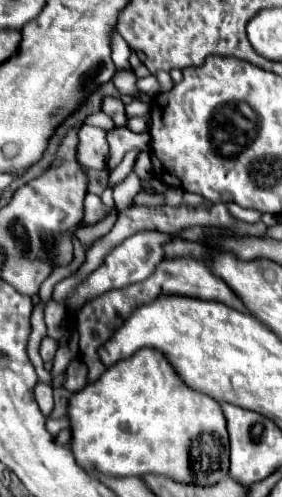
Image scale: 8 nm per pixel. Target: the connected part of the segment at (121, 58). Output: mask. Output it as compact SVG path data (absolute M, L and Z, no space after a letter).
M115 31L111 35L111 51L113 51L113 63L117 69L129 69L129 47L127 43L121 39L121 35Z

